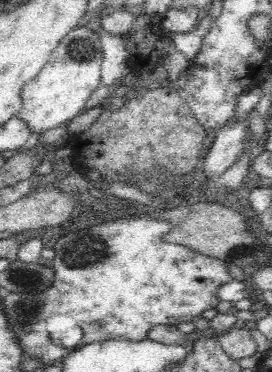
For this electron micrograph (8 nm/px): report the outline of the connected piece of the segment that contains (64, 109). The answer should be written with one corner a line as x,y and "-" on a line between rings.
86,27
74,29
59,42
49,62
24,88
22,105
16,116
26,122
31,132
44,132
57,128
75,118
90,96
102,86
102,42
97,34

